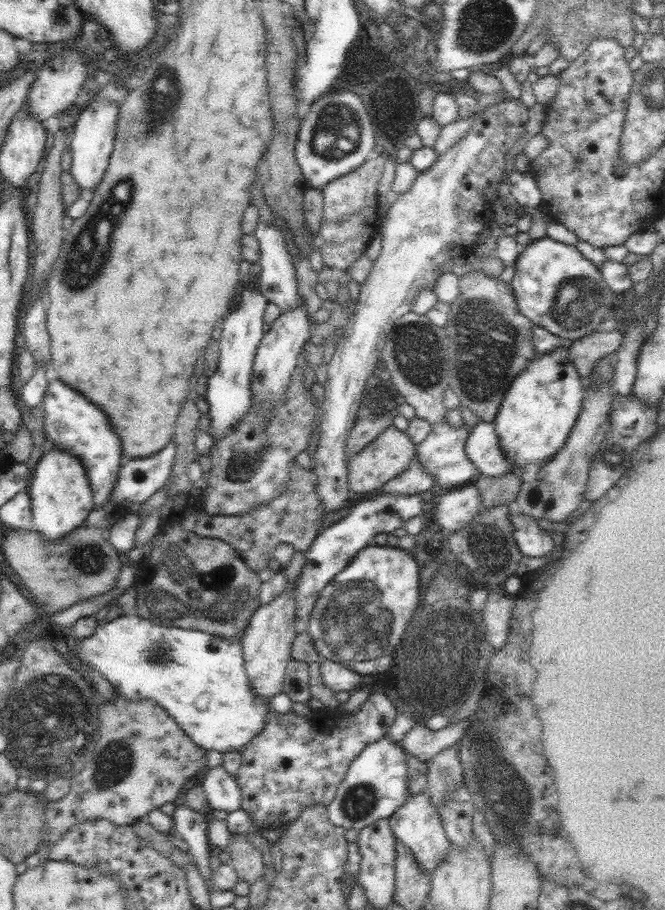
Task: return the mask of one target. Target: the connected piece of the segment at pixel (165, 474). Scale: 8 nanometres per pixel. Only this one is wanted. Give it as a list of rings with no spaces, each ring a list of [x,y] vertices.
[[[170,440],[170,442],[168,442],[168,444],[156,454],[124,461],[119,471],[116,487],[112,489],[111,501],[116,505],[118,513],[137,513],[141,510],[142,504],[166,484],[173,468],[176,451],[176,442]]]

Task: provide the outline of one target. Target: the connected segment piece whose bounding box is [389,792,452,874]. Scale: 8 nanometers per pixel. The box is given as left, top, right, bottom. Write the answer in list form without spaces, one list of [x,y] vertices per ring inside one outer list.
[[[427,792],[410,794],[406,802],[392,814],[389,824],[395,837],[414,853],[416,861],[427,874],[431,874],[438,867],[438,863],[446,859],[452,843],[445,834],[440,814]]]

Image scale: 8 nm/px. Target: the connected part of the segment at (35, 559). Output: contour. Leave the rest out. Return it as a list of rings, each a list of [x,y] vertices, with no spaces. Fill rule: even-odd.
[[[108,524],[78,526],[56,541],[42,540],[38,532],[27,530],[26,534],[8,536],[3,552],[36,604],[48,614],[63,612],[78,601],[116,588],[123,564],[120,553],[109,541]]]

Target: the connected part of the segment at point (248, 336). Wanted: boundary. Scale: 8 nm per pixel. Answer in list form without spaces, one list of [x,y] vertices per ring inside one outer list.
[[[248,287],[240,296],[237,307],[224,316],[222,326],[222,338],[220,338],[219,360],[216,371],[208,377],[208,390],[204,399],[208,403],[208,414],[211,418],[212,440],[222,437],[226,430],[240,423],[240,417],[244,417],[248,411],[253,398],[251,390],[251,375],[253,363],[257,354],[258,346],[264,337],[264,310],[269,303],[260,291],[260,287]]]

